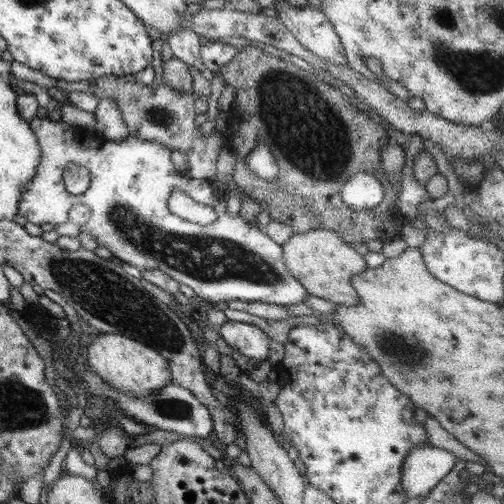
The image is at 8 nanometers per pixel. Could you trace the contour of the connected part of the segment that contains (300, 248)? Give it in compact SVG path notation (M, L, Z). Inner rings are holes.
M316 228L303 234L293 234L283 244L283 261L292 277L300 282L311 296L329 301L334 305L356 306L360 297L352 287L352 278L366 272L366 262L352 244L342 240L339 233L331 229Z

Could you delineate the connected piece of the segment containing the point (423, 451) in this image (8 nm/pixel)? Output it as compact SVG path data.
M420 444L410 449L401 466L405 500L429 492L455 467L458 458L437 446Z

